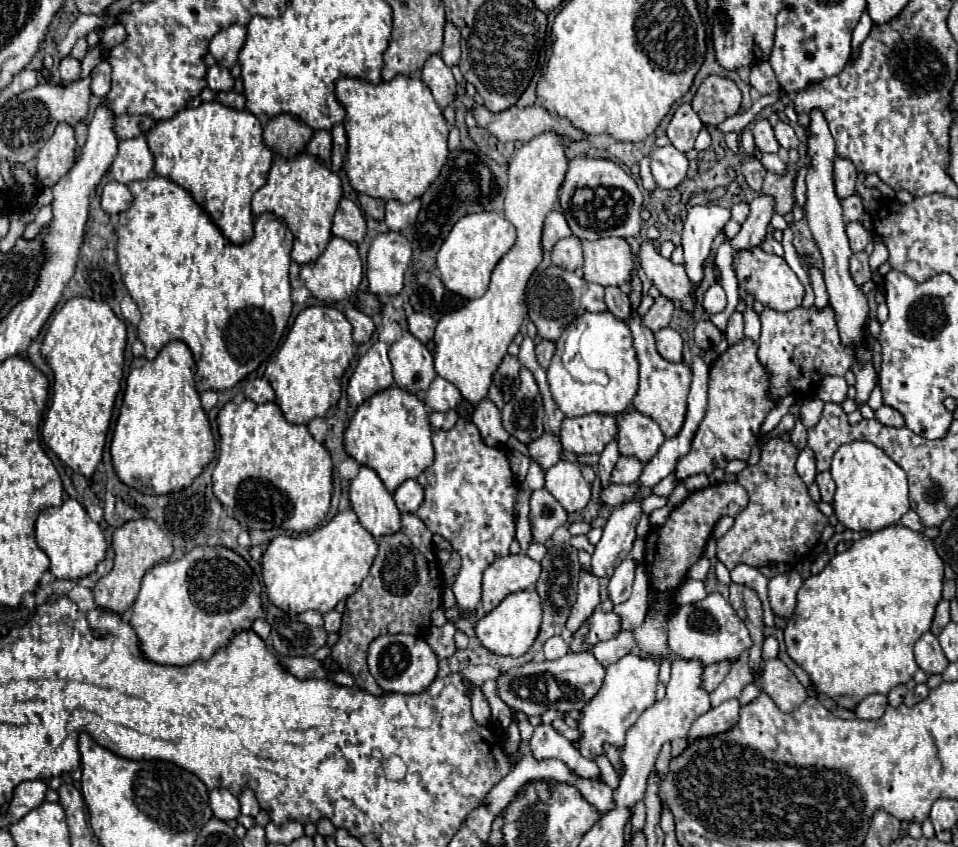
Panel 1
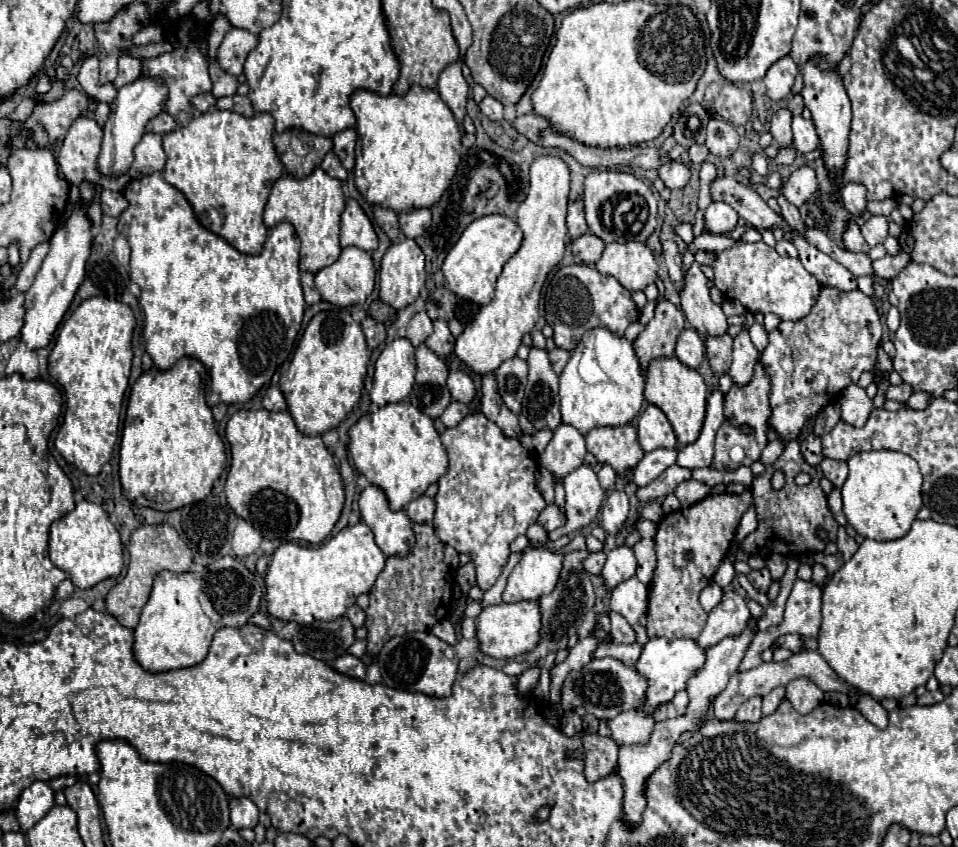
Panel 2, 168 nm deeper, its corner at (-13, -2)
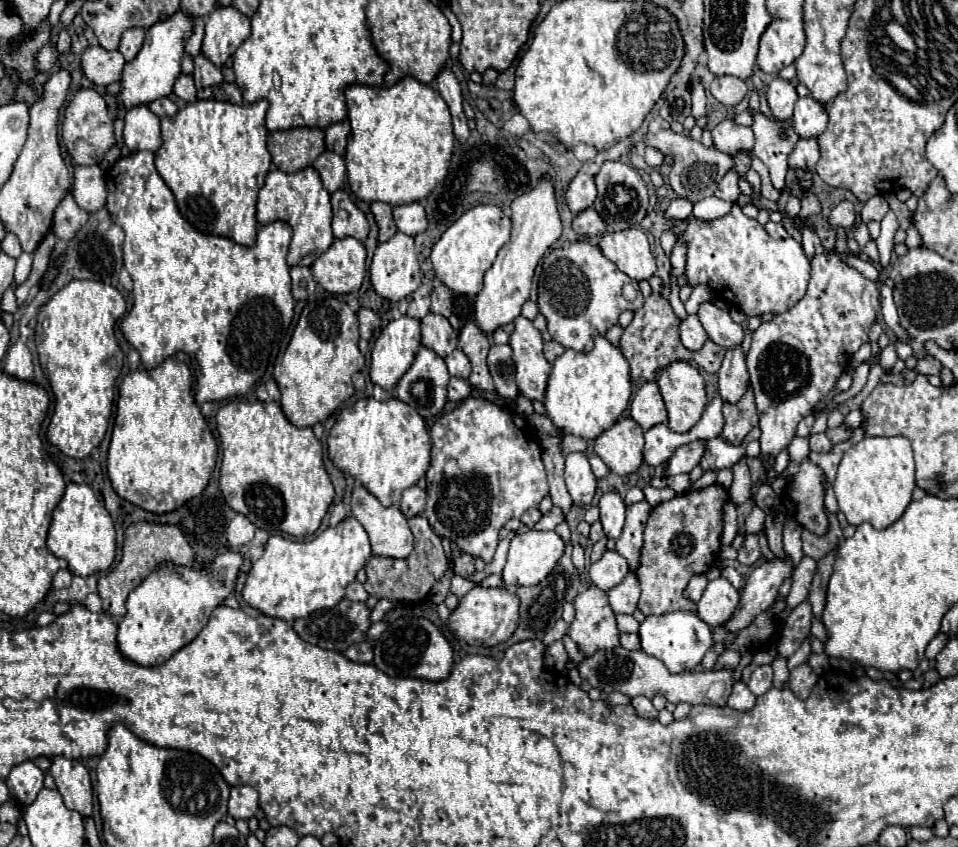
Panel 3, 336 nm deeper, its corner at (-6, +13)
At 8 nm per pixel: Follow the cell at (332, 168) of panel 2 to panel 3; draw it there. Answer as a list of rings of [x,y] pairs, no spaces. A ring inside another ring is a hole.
[[[323,151],[315,159],[313,167],[319,171],[319,175],[323,179],[323,185],[329,193],[335,193],[337,189],[343,187],[347,171],[345,171],[345,161],[343,161],[341,155],[337,155],[333,151]]]

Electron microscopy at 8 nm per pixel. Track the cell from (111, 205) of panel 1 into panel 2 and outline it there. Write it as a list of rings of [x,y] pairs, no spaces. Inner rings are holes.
[[[102,190],[100,192],[100,206],[102,206],[102,214],[106,216],[120,216],[122,210],[128,206],[124,196],[120,192],[112,192],[112,190]]]

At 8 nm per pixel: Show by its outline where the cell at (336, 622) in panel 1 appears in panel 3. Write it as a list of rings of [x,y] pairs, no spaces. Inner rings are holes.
[[[353,581],[353,583],[347,585],[347,593],[345,593],[345,597],[347,597],[349,601],[361,601],[361,603],[365,603],[369,595],[367,595],[367,591],[363,589],[363,585],[361,585],[359,581]]]

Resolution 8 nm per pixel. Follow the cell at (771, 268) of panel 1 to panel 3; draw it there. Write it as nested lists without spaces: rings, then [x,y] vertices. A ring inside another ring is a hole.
[[[733,205],[731,213],[713,219],[691,219],[685,233],[679,239],[687,239],[687,281],[691,285],[707,283],[715,291],[723,293],[735,307],[743,309],[747,317],[763,313],[783,313],[803,299],[809,283],[811,265],[803,253],[801,243],[795,239],[771,239],[763,225],[749,219]]]

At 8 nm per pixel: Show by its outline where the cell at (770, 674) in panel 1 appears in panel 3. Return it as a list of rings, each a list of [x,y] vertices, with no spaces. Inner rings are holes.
[[[805,663],[801,667],[791,669],[791,677],[789,677],[789,689],[799,697],[799,699],[807,699],[813,685],[817,683],[817,677],[813,675],[811,667]]]

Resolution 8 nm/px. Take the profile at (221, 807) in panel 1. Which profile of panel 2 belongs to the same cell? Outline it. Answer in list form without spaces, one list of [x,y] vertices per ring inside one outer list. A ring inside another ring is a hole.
[[[230,798],[230,820],[236,830],[254,828],[258,824],[258,808],[250,798]]]

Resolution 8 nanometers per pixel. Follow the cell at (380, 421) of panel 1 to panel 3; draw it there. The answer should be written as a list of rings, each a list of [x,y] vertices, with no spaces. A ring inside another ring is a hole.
[[[373,397],[359,399],[353,407],[339,413],[329,433],[329,459],[345,473],[361,481],[381,505],[397,505],[401,493],[415,485],[431,463],[431,437],[423,417],[407,403],[389,397],[377,401]]]

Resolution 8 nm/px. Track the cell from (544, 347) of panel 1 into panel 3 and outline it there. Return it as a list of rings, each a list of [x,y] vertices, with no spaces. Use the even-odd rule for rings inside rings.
[[[549,341],[549,343],[545,343],[545,359],[547,359],[549,363],[553,363],[563,351],[565,351],[565,347],[563,347],[561,343],[557,343],[557,341]]]

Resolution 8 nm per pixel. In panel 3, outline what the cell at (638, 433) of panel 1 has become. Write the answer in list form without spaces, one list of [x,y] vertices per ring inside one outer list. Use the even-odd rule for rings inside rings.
[[[649,381],[639,387],[631,401],[631,417],[641,425],[643,431],[659,423],[667,423],[667,411],[657,383]]]

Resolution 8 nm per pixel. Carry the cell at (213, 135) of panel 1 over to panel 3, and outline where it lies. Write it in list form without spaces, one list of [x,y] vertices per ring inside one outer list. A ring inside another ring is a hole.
[[[201,99],[177,115],[161,119],[163,145],[155,151],[155,167],[177,199],[181,215],[201,233],[221,235],[253,247],[257,233],[257,191],[271,167],[265,113],[269,101],[235,105]]]

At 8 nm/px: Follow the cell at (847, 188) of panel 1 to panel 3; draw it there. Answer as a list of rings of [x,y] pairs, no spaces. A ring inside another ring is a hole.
[[[843,199],[829,215],[829,223],[833,227],[853,227],[855,223],[855,209],[849,199]]]

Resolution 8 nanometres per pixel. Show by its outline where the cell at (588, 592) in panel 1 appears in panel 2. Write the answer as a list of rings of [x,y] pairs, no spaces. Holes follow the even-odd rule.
[[[600,550],[600,552],[594,552],[594,554],[590,554],[590,556],[586,558],[584,568],[586,568],[590,574],[600,574],[604,562],[606,562],[606,554]]]

